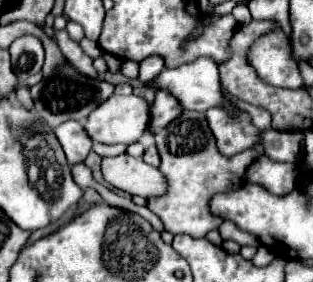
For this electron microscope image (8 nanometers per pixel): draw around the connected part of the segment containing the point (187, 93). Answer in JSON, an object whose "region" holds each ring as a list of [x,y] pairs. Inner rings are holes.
{"region":[[[198,58],[192,64],[184,64],[180,68],[164,68],[156,78],[148,82],[154,90],[168,90],[172,96],[180,100],[184,110],[204,112],[214,106],[222,106],[226,110],[236,110],[226,102],[218,84],[218,68],[212,58]]]}

